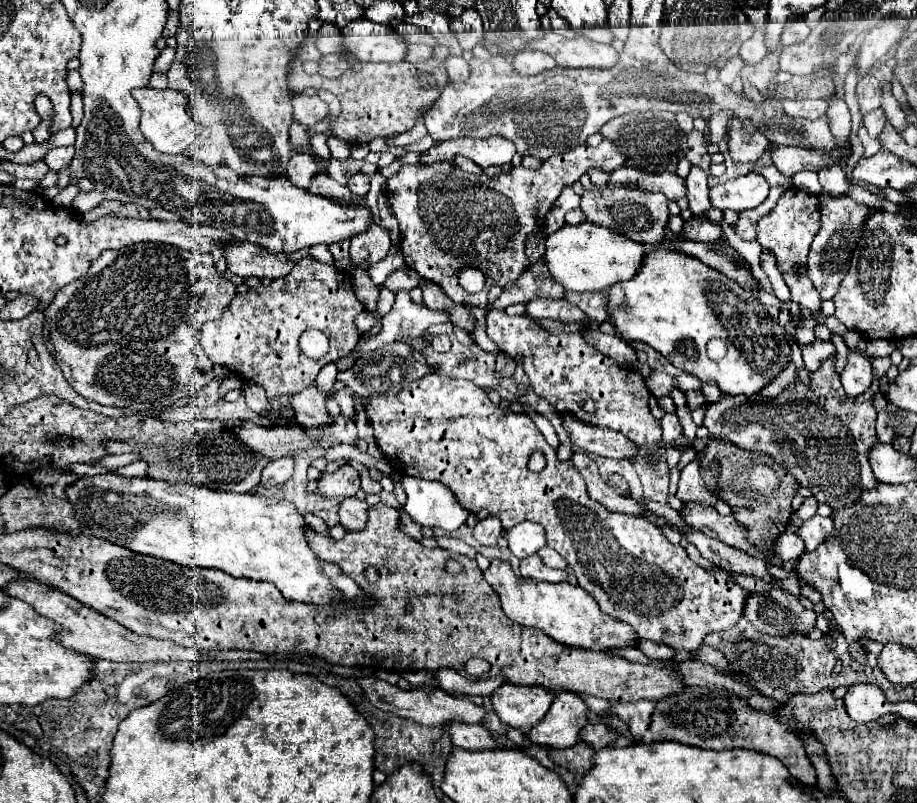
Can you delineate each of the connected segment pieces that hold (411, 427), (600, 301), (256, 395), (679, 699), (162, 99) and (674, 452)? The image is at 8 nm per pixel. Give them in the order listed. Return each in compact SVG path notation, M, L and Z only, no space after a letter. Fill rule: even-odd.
M428 373L412 381L396 397L370 397L366 413L378 445L396 473L444 483L456 493L462 507L472 513L486 509L490 515L496 515L506 529L518 525L518 519L540 523L546 529L548 547L556 549L568 561L578 585L598 601L600 611L628 623L642 639L664 643L672 649L696 651L708 633L730 629L740 621L750 591L740 587L728 571L718 565L712 569L696 565L682 545L672 545L648 519L612 513L598 501L592 501L572 461L556 461L556 451L546 443L530 415L510 409L500 411L500 407L488 399L488 393L472 381ZM536 449L546 455L546 467L540 473L528 469L528 459Z
M600 291L596 293L564 293L564 299L576 307L580 307L590 319L596 319L602 323L606 315L606 295Z
M244 385L244 397L246 397L246 403L252 411L256 413L264 413L264 411L270 411L270 401L266 399L262 387L256 387L256 385Z
M684 687L680 693L664 697L664 701L656 701L654 713L650 717L650 733L654 741L668 739L700 749L754 749L768 753L772 757L778 757L798 781L812 787L816 785L816 773L802 741L776 717L750 707L742 697L736 697L734 691L724 693L724 689Z
M140 87L132 89L132 97L136 97L140 109L142 109L142 119L140 119L140 131L144 137L154 145L156 151L160 153L186 153L186 149L192 145L196 139L196 123L186 111L186 95L182 91L174 89L152 89L152 87Z
M664 445L664 449L666 449L666 463L668 463L668 467L676 467L678 465L678 461L680 461L680 455L682 455L682 449L678 447L678 445Z

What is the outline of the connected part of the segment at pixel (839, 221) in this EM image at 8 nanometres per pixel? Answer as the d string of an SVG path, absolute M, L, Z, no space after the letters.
M826 193L820 195L820 201L824 201L824 205L820 209L820 231L816 233L812 247L810 247L806 273L816 273L816 289L820 293L820 297L832 299L838 291L840 279L846 275L846 271L850 267L850 257L860 239L860 229L862 229L864 217L870 213L870 207L856 203L850 197L834 199Z

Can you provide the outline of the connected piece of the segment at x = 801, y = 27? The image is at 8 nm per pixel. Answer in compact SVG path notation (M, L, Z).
M798 19L798 21L788 21L788 25L784 25L784 33L782 33L782 43L790 45L790 43L798 43L804 41L810 33L810 27L806 25L806 21Z

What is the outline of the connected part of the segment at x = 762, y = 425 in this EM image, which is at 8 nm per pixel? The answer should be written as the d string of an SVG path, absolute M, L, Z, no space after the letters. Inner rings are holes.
M836 355L822 361L818 373L810 373L810 385L804 385L796 373L796 379L772 401L756 401L752 397L728 397L724 395L720 401L710 403L706 409L704 425L708 427L710 435L716 439L732 441L740 449L746 451L758 451L770 455L778 465L782 465L794 479L812 491L812 495L820 501L832 507L832 511L848 509L848 505L854 505L858 501L858 495L864 489L874 489L880 485L872 473L868 453L878 443L874 423L876 423L876 409L874 409L874 395L880 389L880 379L890 369L890 357L870 357L872 361L872 375L874 381L868 389L868 393L858 395L856 399L850 399L844 395L844 389L840 385L840 375L834 367Z

